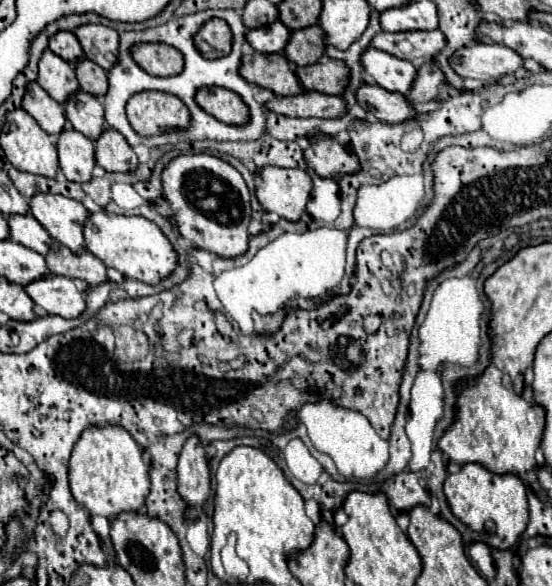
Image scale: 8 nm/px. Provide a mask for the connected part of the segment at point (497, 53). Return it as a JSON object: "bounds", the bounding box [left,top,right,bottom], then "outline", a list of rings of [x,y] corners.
{"bounds":[449,40,523,82],"outline":[[[479,40],[471,46],[461,46],[455,50],[449,64],[461,78],[477,78],[487,82],[489,78],[503,78],[521,70],[523,58],[507,46]]]}

